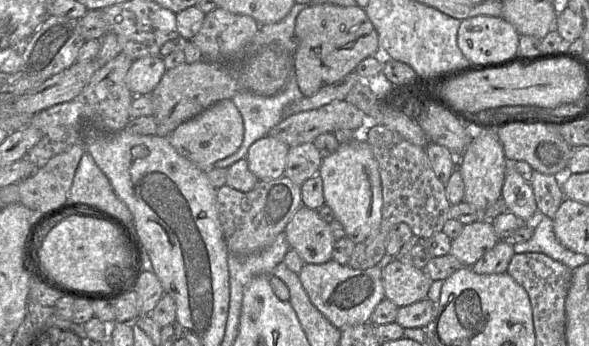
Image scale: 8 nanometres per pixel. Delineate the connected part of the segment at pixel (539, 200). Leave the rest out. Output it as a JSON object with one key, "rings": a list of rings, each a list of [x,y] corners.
{"rings":[[[534,171],[528,183],[532,188],[538,210],[553,220],[565,198],[559,183],[555,179],[555,175]]]}

